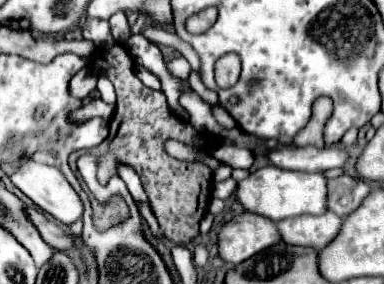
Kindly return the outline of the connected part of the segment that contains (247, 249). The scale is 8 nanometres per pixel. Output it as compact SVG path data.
M241 213L219 231L219 255L223 261L239 265L261 249L281 241L277 223L255 213Z

